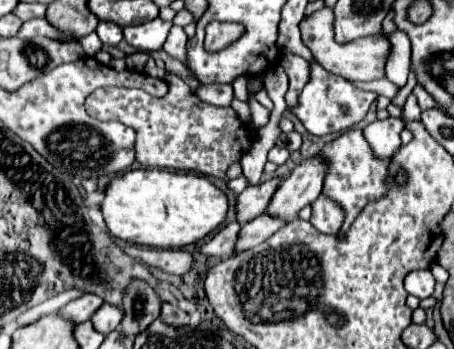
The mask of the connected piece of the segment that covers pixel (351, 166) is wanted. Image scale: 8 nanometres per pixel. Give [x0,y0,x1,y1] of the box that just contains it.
[322,129,390,237]

